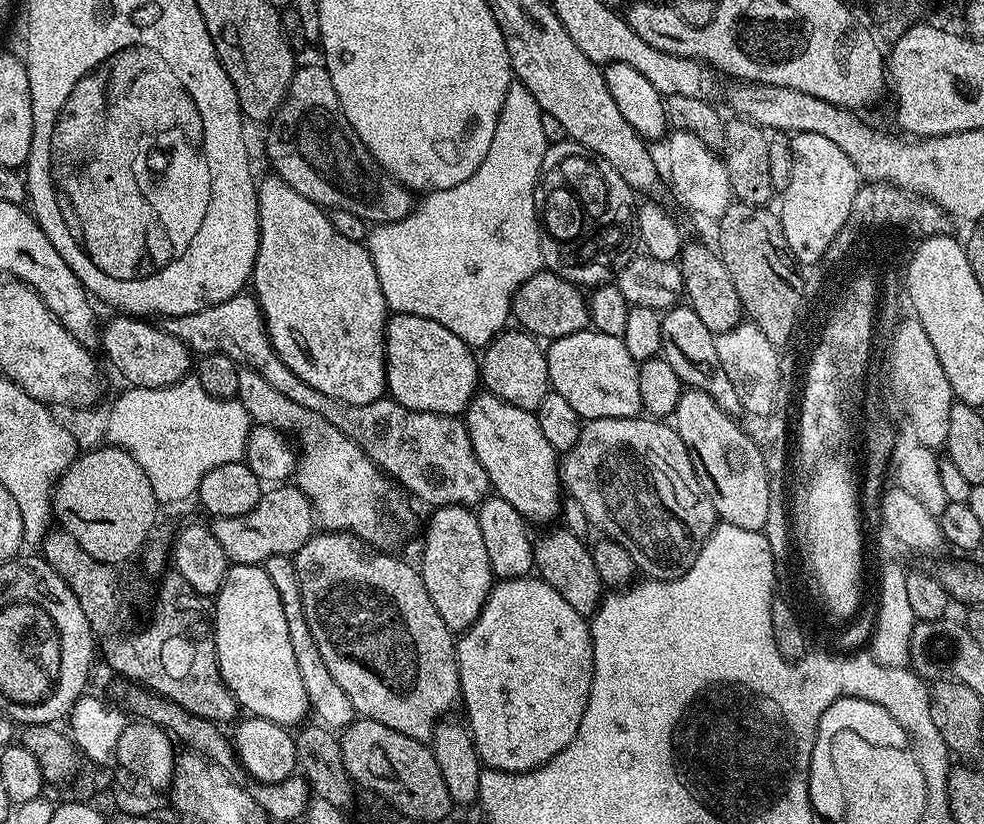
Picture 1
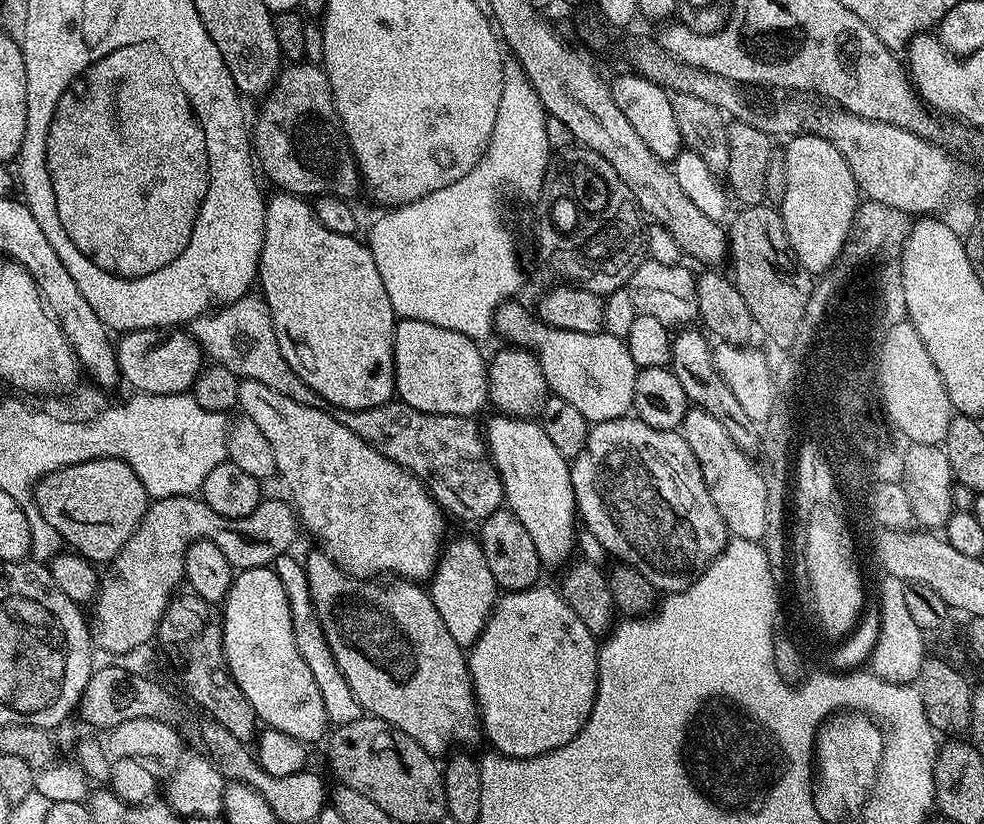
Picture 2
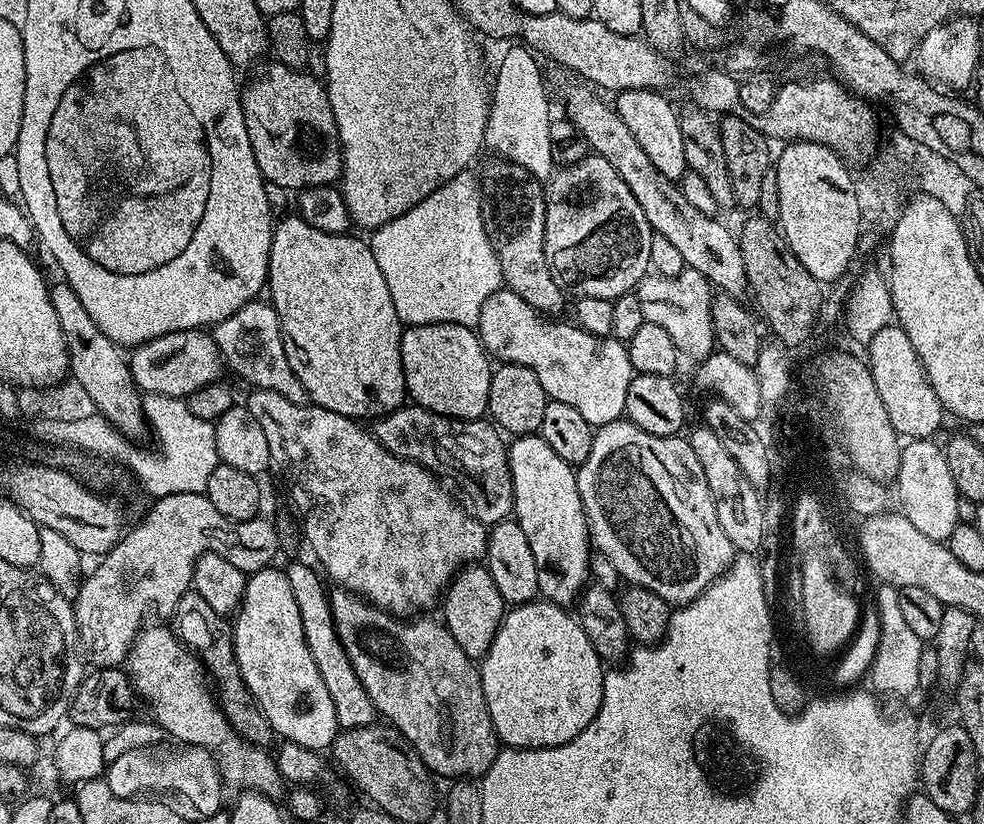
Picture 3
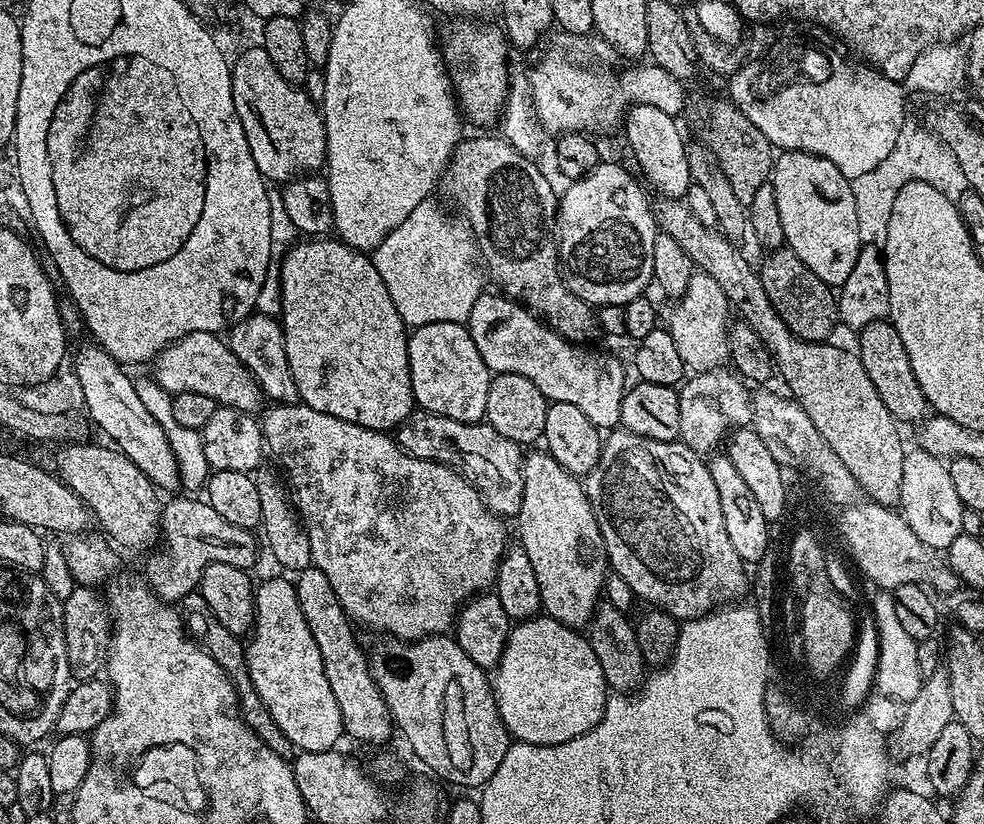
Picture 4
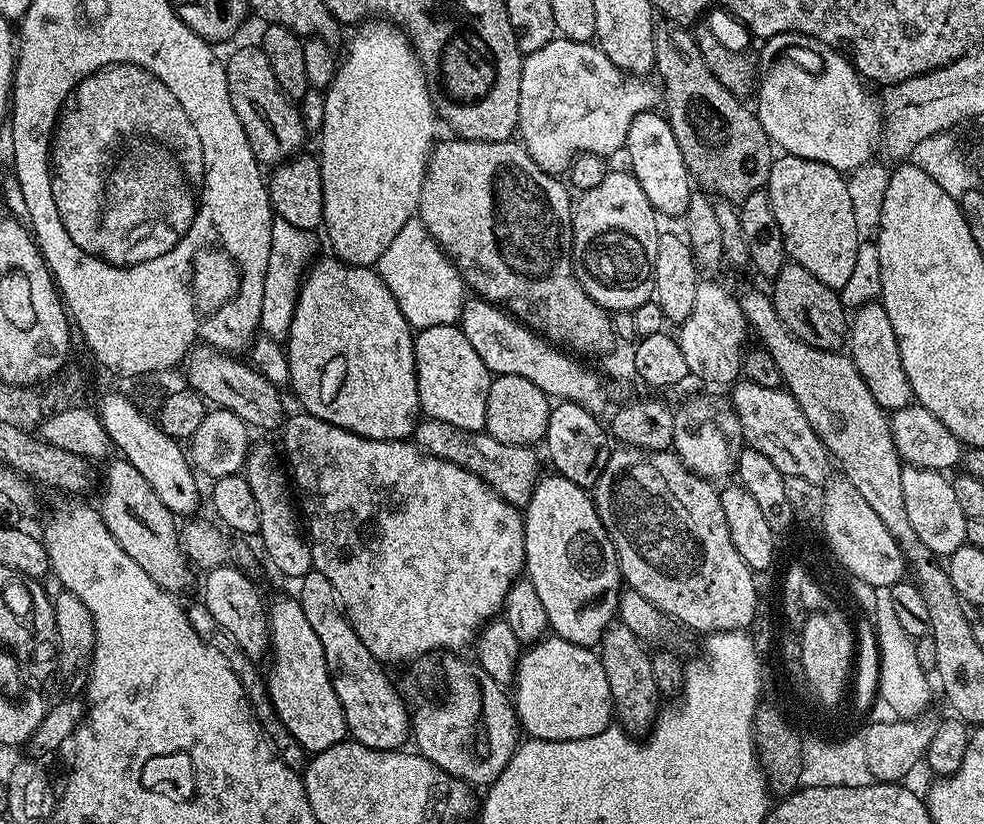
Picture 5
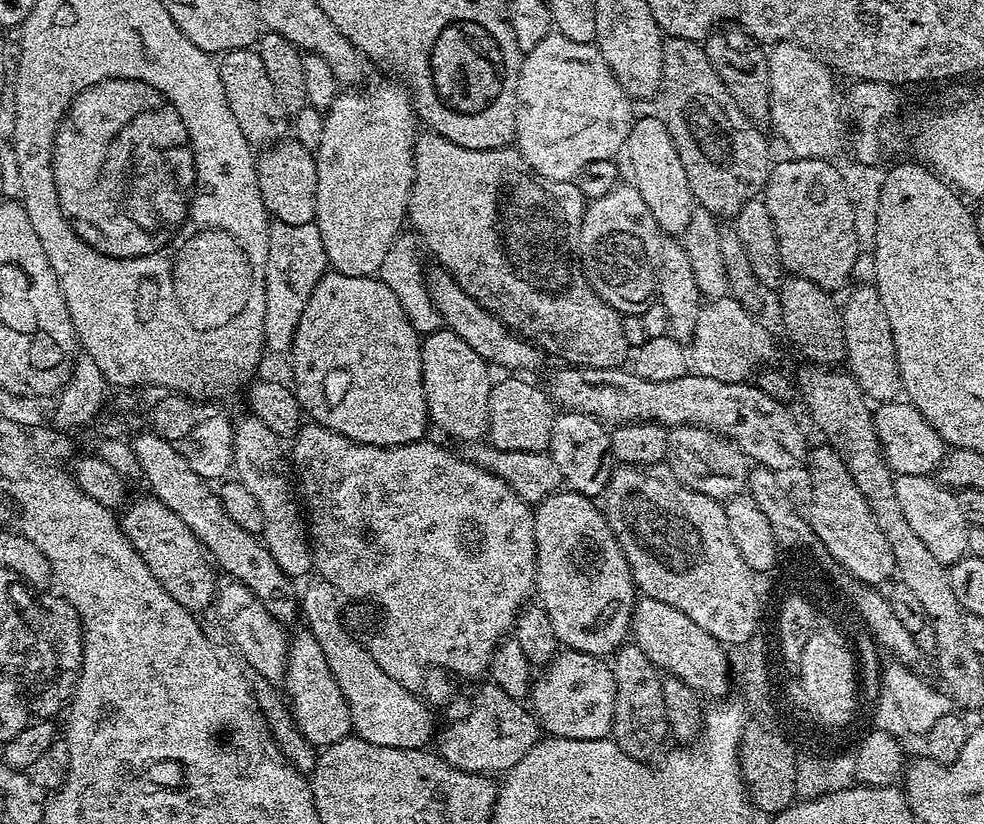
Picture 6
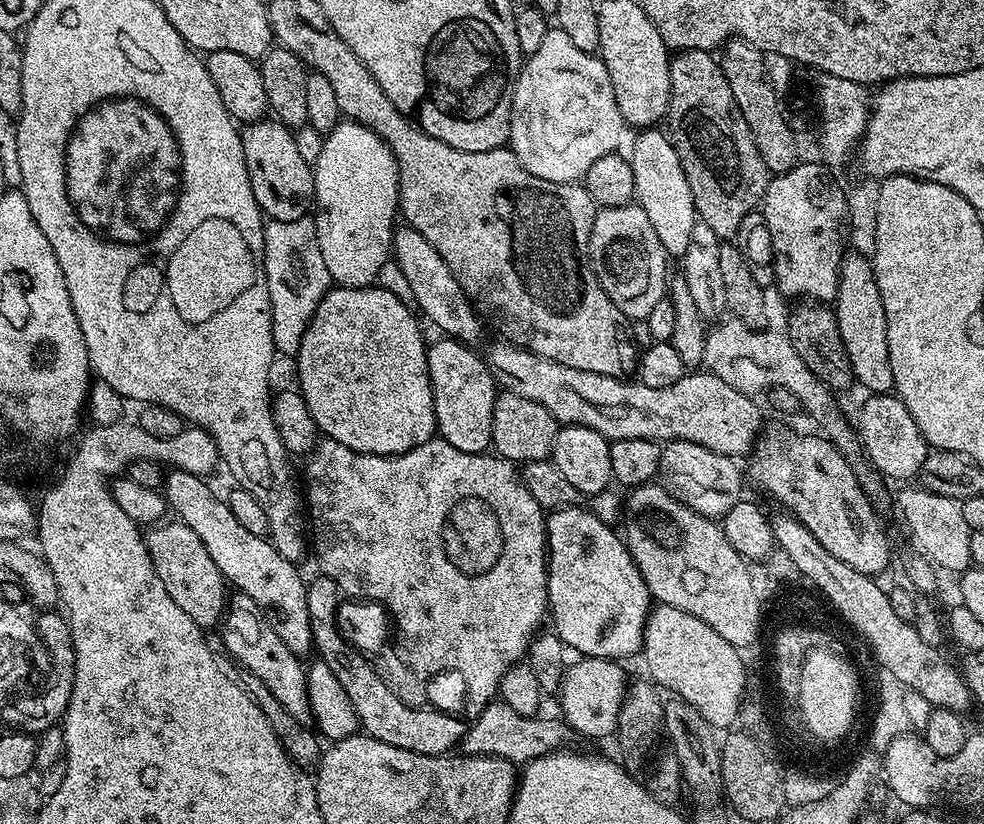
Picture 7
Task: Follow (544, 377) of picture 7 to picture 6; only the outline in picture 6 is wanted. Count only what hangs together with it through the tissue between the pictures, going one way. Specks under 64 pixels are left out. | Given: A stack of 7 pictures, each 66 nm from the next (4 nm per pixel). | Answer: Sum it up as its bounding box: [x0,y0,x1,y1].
[546,366,808,474]

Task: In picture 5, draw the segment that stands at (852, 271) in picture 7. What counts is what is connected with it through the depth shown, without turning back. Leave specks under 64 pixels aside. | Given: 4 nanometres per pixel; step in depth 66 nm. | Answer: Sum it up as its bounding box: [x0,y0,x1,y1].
[846,304,913,413]

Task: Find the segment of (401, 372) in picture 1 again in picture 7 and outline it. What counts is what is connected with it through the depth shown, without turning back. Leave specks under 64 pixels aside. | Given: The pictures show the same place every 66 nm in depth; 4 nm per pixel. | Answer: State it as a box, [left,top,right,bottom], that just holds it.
[428,339,498,453]

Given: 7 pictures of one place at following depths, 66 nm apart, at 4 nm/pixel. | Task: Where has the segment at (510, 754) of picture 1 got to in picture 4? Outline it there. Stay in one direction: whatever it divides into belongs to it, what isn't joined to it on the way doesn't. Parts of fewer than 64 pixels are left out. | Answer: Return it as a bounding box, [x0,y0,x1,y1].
[494,614,610,746]

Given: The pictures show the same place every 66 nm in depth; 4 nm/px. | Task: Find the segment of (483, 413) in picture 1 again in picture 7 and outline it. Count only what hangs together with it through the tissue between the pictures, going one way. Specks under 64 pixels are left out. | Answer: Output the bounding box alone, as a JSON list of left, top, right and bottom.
[546,507,653,662]

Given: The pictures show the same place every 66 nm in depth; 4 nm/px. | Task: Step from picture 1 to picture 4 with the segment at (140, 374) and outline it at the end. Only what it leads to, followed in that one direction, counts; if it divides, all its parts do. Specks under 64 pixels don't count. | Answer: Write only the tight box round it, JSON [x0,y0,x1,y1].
[151,332,266,413]

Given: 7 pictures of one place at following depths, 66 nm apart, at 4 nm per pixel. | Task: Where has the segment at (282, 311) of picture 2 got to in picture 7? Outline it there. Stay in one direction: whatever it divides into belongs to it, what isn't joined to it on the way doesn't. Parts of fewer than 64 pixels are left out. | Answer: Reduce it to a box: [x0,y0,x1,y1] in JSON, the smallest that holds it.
[294,286,437,456]

